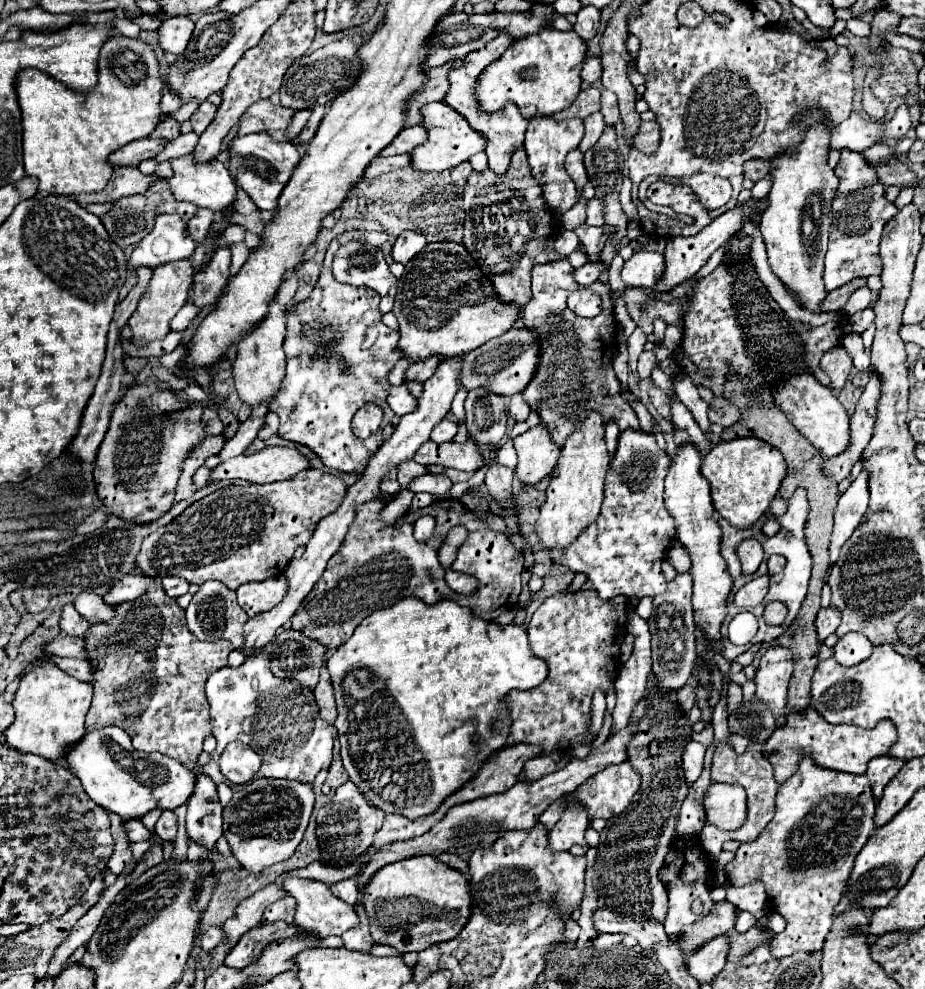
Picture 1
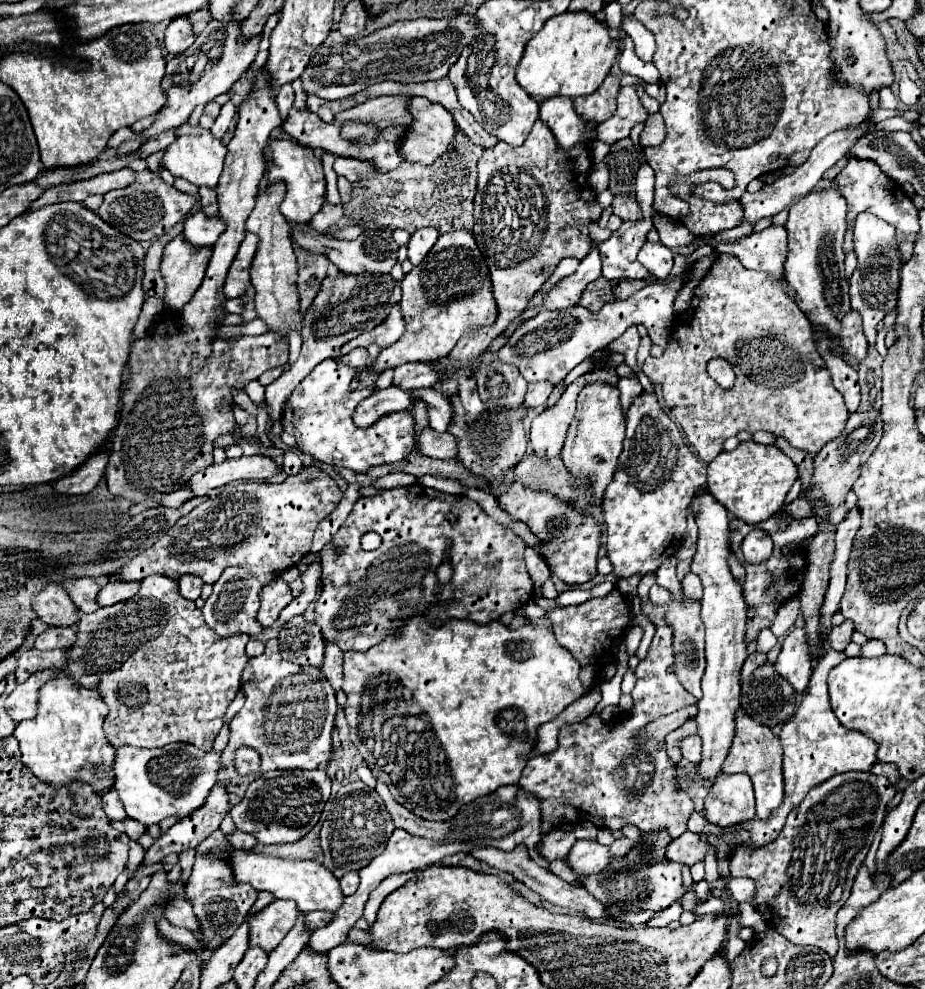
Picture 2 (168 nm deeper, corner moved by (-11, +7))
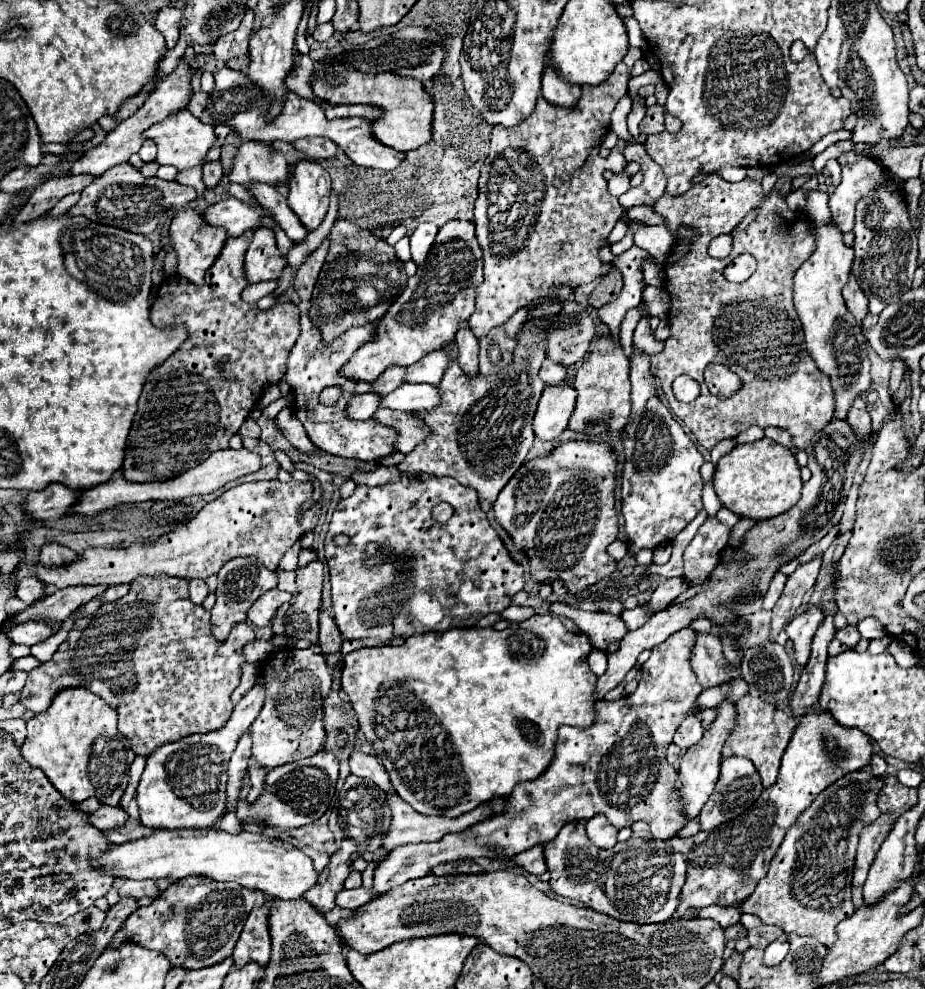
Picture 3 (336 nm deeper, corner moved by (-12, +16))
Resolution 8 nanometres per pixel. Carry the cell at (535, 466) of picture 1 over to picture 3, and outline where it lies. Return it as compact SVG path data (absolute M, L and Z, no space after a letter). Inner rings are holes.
M569 384L545 386L535 412L533 430L541 440L555 440L565 428L575 408L575 388Z

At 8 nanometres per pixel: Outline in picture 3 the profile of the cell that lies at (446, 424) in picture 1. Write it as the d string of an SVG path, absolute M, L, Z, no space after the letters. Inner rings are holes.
M401 384L391 394L381 398L381 408L399 412L431 410L439 404L439 392L433 384Z

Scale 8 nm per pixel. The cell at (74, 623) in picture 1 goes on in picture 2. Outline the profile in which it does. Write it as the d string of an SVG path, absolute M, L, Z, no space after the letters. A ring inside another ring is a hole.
M50 585L44 591L40 591L32 599L32 607L38 613L38 617L48 625L68 627L80 621L80 609L76 609L72 597L68 597L68 591L58 585Z

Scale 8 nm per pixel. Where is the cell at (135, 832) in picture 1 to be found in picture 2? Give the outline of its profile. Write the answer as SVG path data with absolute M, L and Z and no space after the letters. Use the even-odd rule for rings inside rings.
M126 817L126 819L122 819L122 821L112 821L112 825L118 829L118 831L122 831L122 833L126 833L130 839L140 839L144 833L146 833L146 825L142 825L140 821L136 821L136 819L130 819L130 817Z

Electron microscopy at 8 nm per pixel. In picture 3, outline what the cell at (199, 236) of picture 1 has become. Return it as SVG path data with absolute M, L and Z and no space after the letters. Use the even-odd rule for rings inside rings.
M219 160L217 162L207 162L203 166L203 182L205 182L207 188L215 188L219 184L221 176L223 176L223 166L221 166Z

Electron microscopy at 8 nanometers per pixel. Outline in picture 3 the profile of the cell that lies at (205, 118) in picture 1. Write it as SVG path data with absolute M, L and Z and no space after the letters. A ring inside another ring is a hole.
M199 90L199 92L193 92L193 96L189 96L189 112L193 114L193 116L201 116L201 112L205 110L205 106L207 106L207 102L209 102L209 94L207 92L203 92L203 90Z

